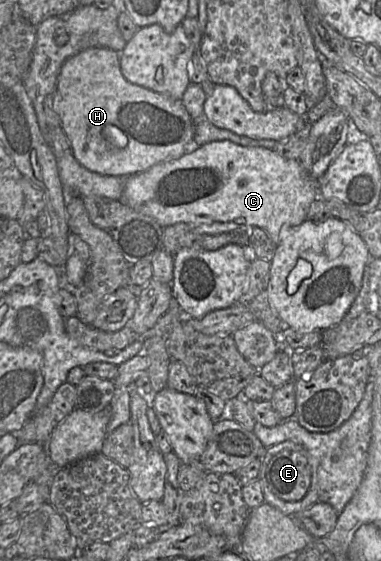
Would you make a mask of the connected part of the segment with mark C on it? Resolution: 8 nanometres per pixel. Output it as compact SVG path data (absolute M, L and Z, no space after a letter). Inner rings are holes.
M229 140L206 143L179 158L162 161L149 169L129 175L121 201L134 211L153 218L162 227L186 223L199 234L216 235L239 228L262 228L274 244L284 225L297 226L306 220L310 204L319 197L318 180L304 171L295 159L286 159L274 149L242 146Z

